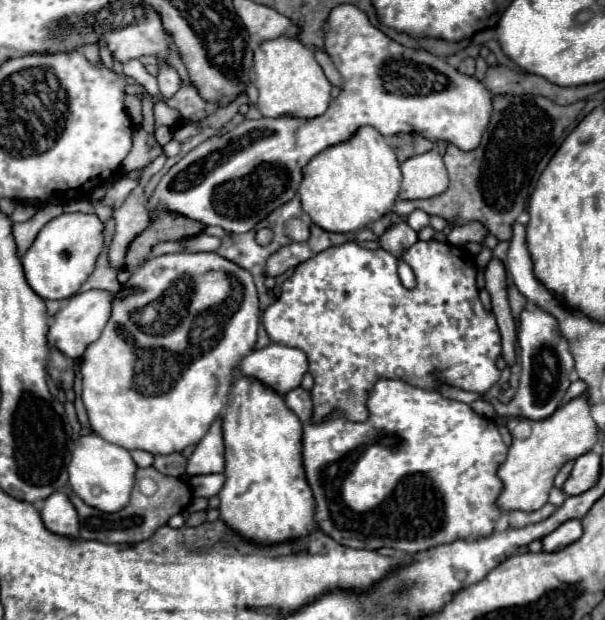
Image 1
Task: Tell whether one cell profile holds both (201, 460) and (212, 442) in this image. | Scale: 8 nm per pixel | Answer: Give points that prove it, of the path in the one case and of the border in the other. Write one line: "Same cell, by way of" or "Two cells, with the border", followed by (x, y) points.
Same cell, by way of (205, 450)

